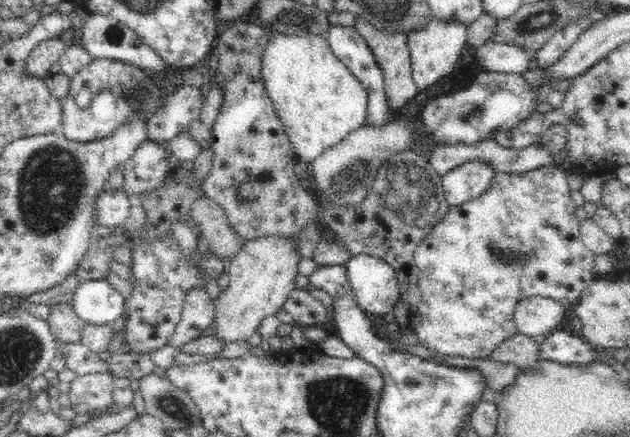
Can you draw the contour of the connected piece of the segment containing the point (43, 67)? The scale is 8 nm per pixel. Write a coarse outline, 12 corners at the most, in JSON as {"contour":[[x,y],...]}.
{"contour":[[60,38],[41,42],[27,56],[25,71],[45,79],[65,52]]}

